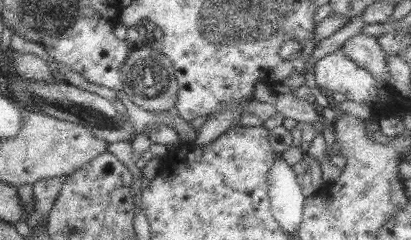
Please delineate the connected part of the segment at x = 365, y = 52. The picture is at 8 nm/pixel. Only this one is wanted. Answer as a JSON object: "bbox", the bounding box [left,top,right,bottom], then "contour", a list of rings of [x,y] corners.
{"bbox":[342,32,393,86],"contour":[[[360,32],[348,38],[342,48],[345,56],[360,69],[367,70],[381,84],[393,86],[393,79],[385,64],[386,58],[391,54],[381,48],[379,39]]]}

